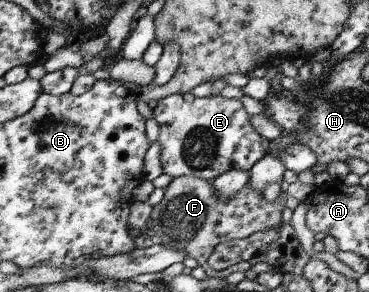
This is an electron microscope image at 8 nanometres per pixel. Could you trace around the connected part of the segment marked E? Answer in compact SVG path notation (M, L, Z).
M171 94L157 100L152 112L159 130L160 166L166 176L184 175L211 182L230 169L247 171L268 150L268 140L253 130L239 99Z

